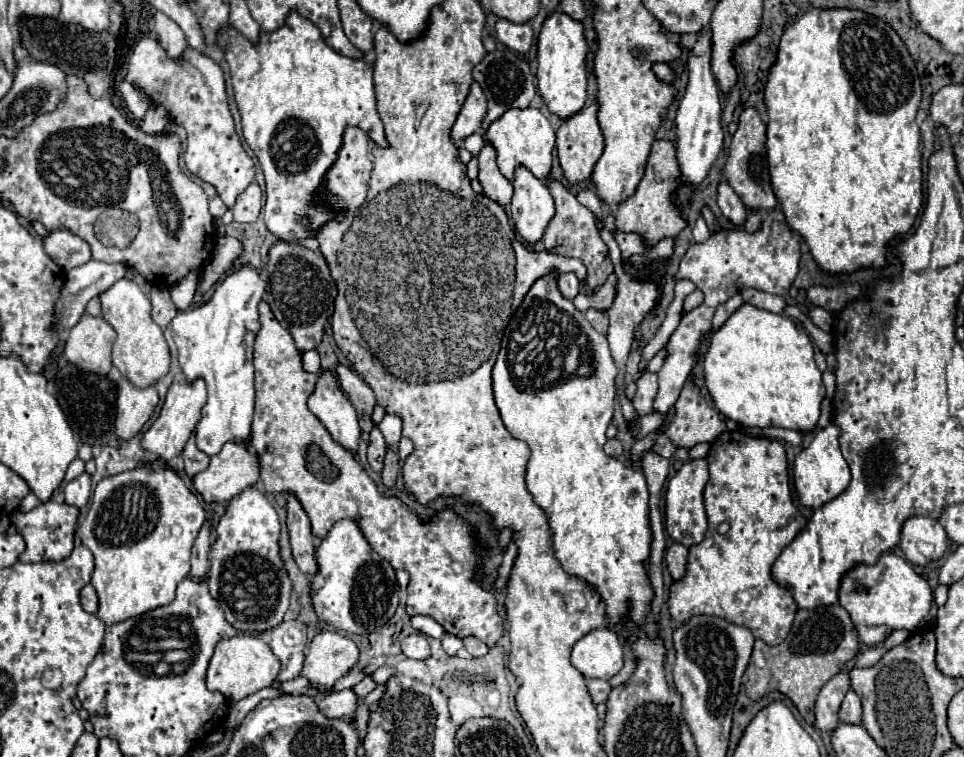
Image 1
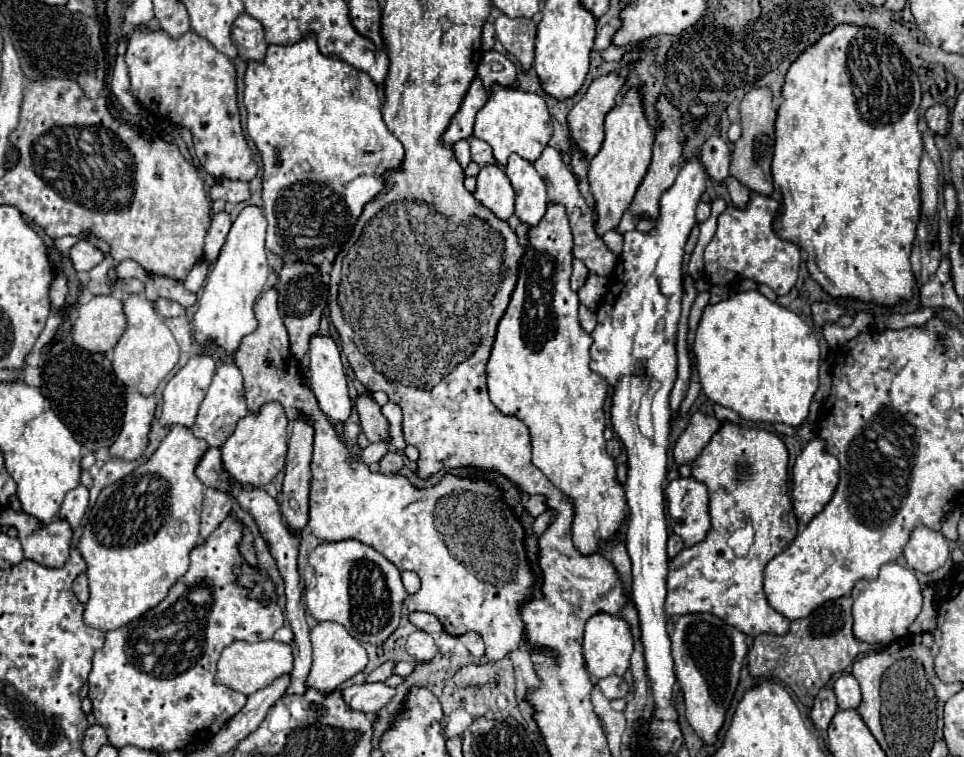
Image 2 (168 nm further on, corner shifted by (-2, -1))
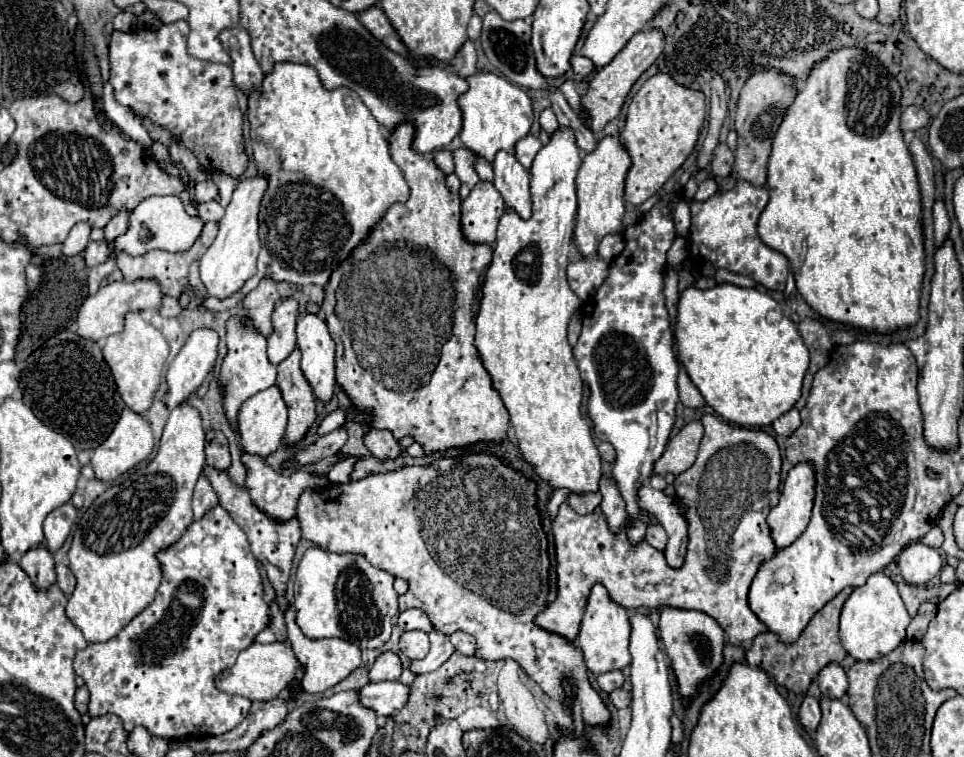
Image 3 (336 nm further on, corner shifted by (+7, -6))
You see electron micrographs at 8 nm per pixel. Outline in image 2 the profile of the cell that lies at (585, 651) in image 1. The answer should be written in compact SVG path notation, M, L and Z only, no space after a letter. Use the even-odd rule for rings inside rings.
M597 613L585 625L585 641L583 641L583 655L589 667L589 675L595 679L607 675L623 675L629 669L629 657L633 653L633 635L629 623L621 615Z

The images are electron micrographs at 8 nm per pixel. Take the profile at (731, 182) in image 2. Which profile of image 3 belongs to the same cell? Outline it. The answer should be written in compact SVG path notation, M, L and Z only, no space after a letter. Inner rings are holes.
M718 144L714 150L714 160L712 160L712 176L714 178L728 178L730 168L734 162L734 154L726 144Z

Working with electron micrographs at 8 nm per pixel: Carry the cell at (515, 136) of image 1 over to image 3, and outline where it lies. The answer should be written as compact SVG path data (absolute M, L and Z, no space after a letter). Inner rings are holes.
M478 72L468 80L468 92L458 98L458 104L462 108L464 124L460 132L460 140L466 148L470 148L474 154L494 160L498 150L506 150L514 154L514 146L520 138L526 138L530 134L534 112L532 112L532 100L520 86L508 82L502 76L490 74L490 72Z

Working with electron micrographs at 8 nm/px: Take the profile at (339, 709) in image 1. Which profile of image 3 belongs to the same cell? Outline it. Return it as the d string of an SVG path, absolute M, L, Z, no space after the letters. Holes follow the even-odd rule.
M376 682L376 684L366 684L358 690L360 694L360 704L368 706L370 710L374 710L378 716L390 716L394 710L400 710L406 700L408 700L408 686L400 684L400 682Z

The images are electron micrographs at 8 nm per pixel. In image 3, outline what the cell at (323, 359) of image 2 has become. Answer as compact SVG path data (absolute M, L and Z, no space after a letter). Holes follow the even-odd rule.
M306 314L296 324L298 348L302 352L302 372L314 390L318 402L328 404L334 396L334 340L328 334L324 320Z

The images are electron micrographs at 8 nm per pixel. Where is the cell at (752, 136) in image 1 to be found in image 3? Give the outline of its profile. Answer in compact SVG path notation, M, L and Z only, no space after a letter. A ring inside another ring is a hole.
M754 68L746 86L742 88L738 98L738 108L736 108L736 120L734 120L734 128L738 132L738 148L734 152L732 176L736 180L746 180L752 182L754 186L766 184L766 164L770 156L772 138L784 118L784 112L788 110L796 94L796 90L788 88L788 84L790 78L776 74L776 70L764 72L760 68Z

